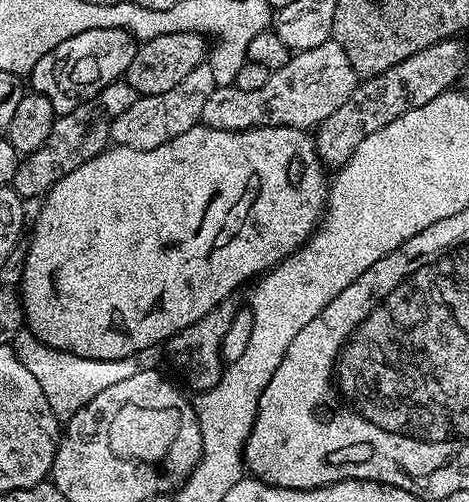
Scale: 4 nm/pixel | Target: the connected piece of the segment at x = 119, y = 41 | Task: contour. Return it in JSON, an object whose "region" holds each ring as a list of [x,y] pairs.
{"region":[[[90,28],[90,32],[78,32],[78,36],[62,40],[58,48],[46,52],[34,64],[30,71],[31,89],[50,100],[57,115],[70,112],[102,92],[102,88],[121,81],[127,75],[130,60],[134,60],[137,45],[136,39],[122,28]]]}

